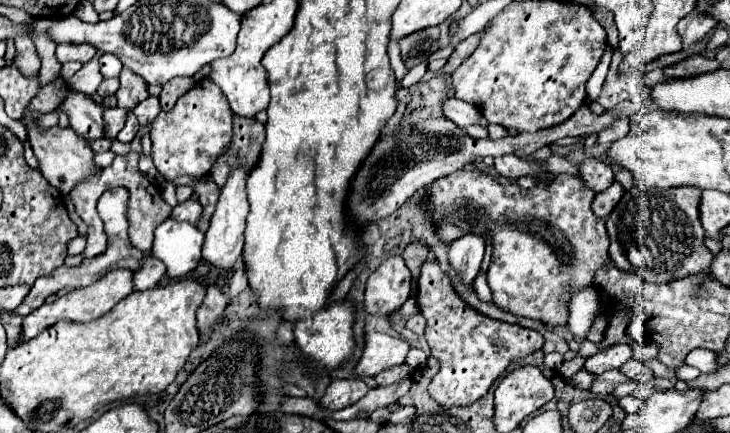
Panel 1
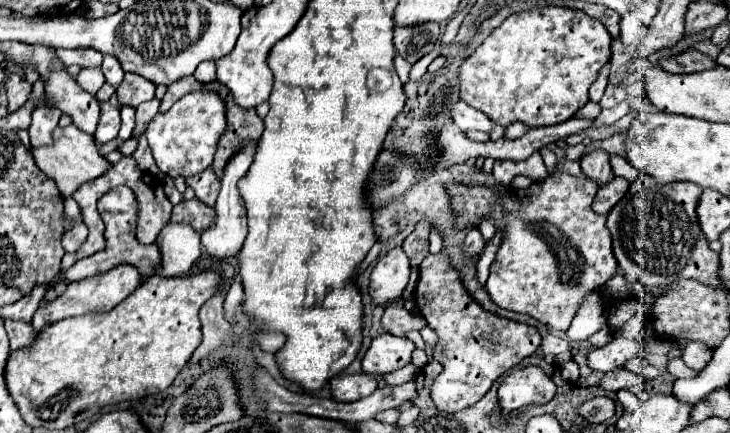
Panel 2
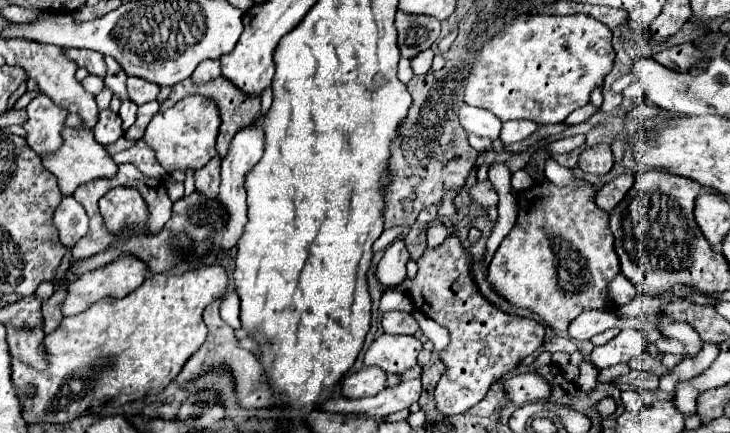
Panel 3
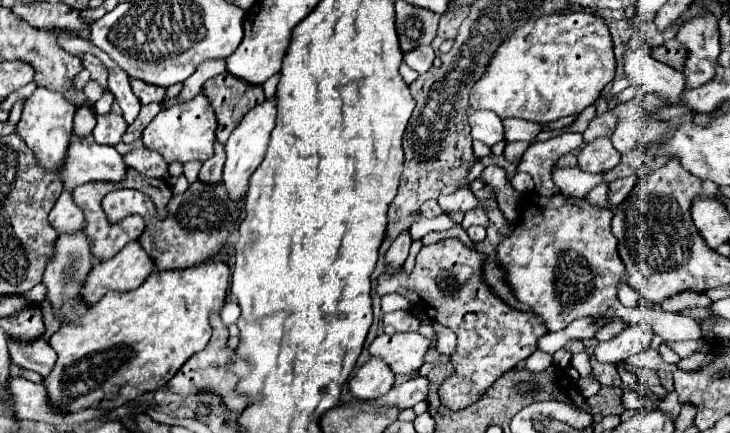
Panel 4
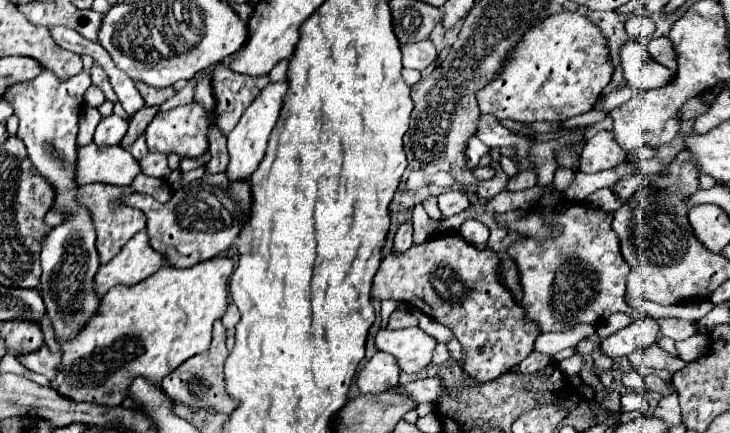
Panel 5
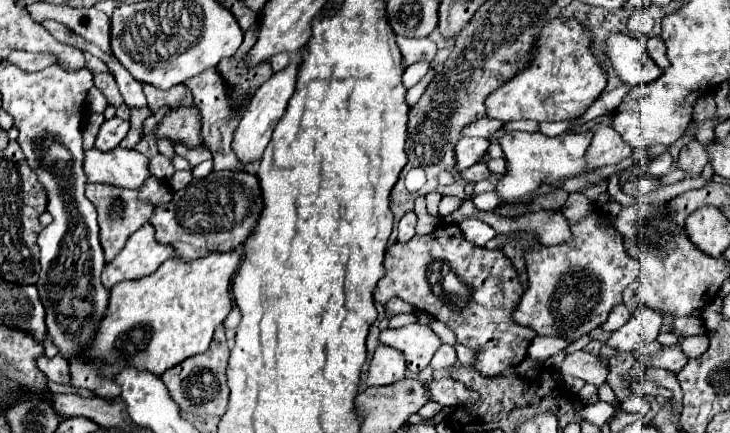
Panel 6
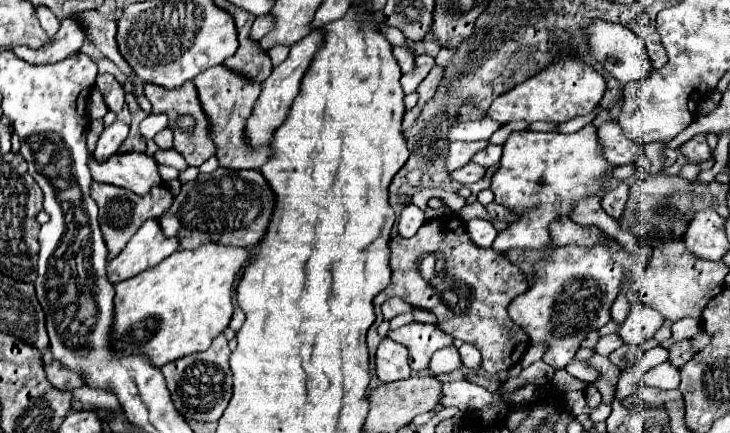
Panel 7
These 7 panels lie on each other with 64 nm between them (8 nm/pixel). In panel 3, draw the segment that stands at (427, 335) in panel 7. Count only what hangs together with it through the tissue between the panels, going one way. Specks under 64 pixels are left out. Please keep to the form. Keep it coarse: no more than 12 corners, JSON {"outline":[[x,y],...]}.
{"outline":[[378,336],[364,366],[402,374],[416,364],[414,336]]}

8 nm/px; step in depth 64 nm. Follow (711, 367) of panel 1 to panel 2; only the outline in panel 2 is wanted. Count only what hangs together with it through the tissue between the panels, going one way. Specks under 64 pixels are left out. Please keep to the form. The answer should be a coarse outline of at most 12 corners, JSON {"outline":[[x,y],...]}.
{"outline":[[688,344],[684,362],[698,372],[712,358],[712,350],[704,344]]}

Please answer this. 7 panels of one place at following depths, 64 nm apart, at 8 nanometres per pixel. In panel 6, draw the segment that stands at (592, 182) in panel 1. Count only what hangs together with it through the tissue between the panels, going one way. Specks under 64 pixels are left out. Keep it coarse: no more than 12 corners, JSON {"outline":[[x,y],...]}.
{"outline":[[600,126],[586,150],[586,172],[620,164],[632,148]]}

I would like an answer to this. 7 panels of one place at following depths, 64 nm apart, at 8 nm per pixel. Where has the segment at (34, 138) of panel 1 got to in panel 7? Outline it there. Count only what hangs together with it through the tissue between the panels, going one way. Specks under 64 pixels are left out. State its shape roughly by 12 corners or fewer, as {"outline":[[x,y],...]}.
{"outline":[[142,152],[90,156],[94,182],[146,194],[162,182],[154,158]]}

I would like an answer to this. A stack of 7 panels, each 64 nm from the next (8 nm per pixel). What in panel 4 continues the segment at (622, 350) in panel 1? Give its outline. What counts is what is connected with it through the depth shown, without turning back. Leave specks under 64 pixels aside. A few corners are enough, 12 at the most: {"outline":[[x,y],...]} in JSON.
{"outline":[[628,326],[594,348],[602,364],[620,364],[646,350],[648,326]]}

